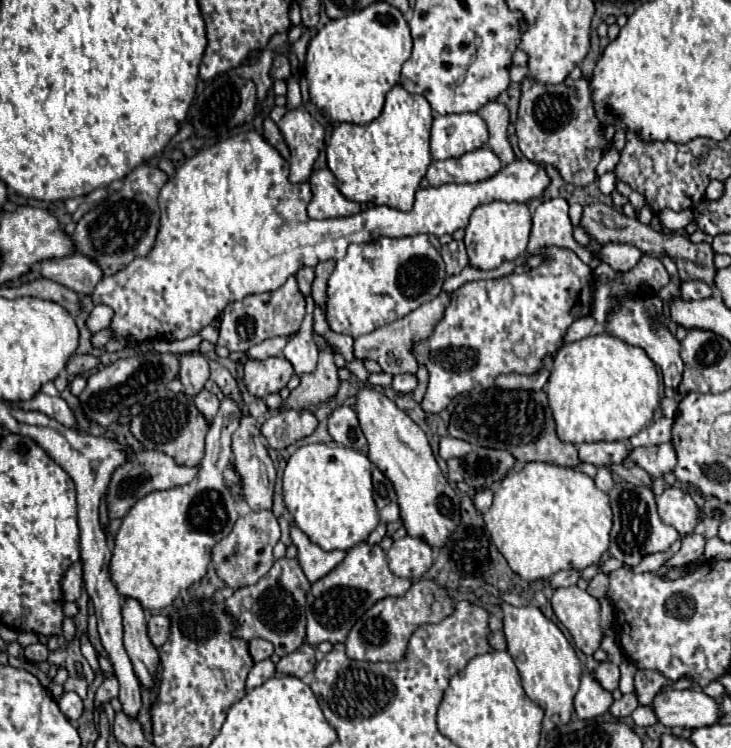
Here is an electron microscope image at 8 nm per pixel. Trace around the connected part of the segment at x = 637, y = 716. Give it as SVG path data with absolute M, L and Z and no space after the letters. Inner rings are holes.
M638 706L631 714L631 717L635 724L643 727L651 726L657 722L650 706Z

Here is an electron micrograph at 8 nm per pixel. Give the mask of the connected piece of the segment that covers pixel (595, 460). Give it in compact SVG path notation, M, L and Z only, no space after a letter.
M591 442L579 444L579 458L583 462L591 462L595 466L603 466L609 462L621 464L629 456L629 448L623 442Z

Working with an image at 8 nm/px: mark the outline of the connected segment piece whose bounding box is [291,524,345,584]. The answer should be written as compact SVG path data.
M295 524L291 526L291 540L297 546L297 560L311 584L327 576L345 558L345 552L341 550L325 552L317 544L309 542L309 538Z

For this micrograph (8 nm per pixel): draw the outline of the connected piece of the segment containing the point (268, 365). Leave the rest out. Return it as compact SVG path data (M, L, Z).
M267 358L261 362L249 360L245 364L243 382L253 396L265 398L267 394L283 390L291 376L293 368L291 362L285 358Z

